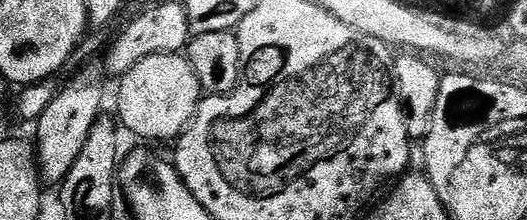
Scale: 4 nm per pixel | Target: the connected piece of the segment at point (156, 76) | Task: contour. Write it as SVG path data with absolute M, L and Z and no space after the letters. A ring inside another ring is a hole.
M182 54L148 56L148 60L140 60L132 72L121 75L119 82L122 83L118 86L117 121L132 133L142 138L155 138L158 142L177 139L184 133L204 97L190 59Z

